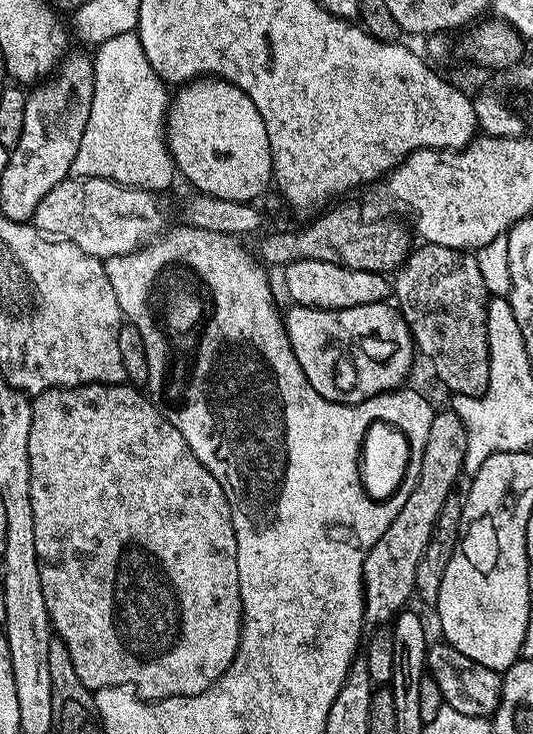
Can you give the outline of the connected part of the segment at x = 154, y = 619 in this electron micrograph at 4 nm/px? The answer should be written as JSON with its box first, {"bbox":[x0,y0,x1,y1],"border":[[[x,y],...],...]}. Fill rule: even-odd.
{"bbox":[28,382,260,702],"border":[[[125,382],[125,383],[122,383],[122,384],[98,384],[98,383],[94,383],[94,384],[86,384],[86,385],[84,385],[84,386],[83,386],[83,387],[55,387],[55,388],[50,388],[50,389],[46,389],[46,391],[44,391],[44,392],[43,392],[43,393],[41,393],[41,394],[40,394],[40,395],[37,395],[37,396],[36,396],[36,397],[35,397],[35,399],[33,399],[33,400],[32,400],[32,401],[31,401],[31,405],[32,405],[32,421],[31,421],[31,422],[30,422],[30,434],[29,434],[29,452],[28,452],[28,454],[29,454],[29,464],[30,464],[30,498],[31,498],[31,499],[32,499],[32,500],[33,500],[33,518],[34,518],[34,547],[35,547],[35,549],[36,549],[36,550],[37,550],[37,565],[38,565],[38,567],[40,567],[40,576],[41,576],[41,586],[42,586],[42,598],[44,598],[44,599],[45,599],[45,606],[46,606],[46,610],[47,610],[47,611],[48,611],[48,617],[49,617],[49,619],[50,619],[50,620],[51,620],[51,627],[52,627],[52,628],[53,628],[53,629],[54,629],[54,632],[55,632],[55,635],[56,635],[56,636],[57,636],[57,637],[59,637],[59,639],[62,639],[62,640],[64,640],[64,641],[65,641],[65,642],[66,642],[66,650],[70,650],[70,662],[74,662],[74,671],[75,671],[75,672],[76,672],[76,673],[78,673],[78,678],[82,678],[82,684],[83,684],[83,685],[84,685],[84,686],[86,686],[86,688],[87,688],[87,689],[90,689],[90,690],[92,690],[92,691],[93,691],[93,692],[95,692],[95,691],[96,691],[96,690],[98,690],[98,689],[106,689],[106,688],[118,688],[118,687],[123,687],[123,688],[133,688],[133,689],[134,689],[134,690],[135,690],[135,692],[136,692],[136,694],[137,694],[137,696],[139,696],[139,698],[141,698],[141,699],[142,699],[142,700],[144,700],[144,701],[146,701],[146,702],[155,702],[155,701],[157,701],[157,700],[164,700],[164,699],[168,699],[168,698],[170,698],[170,697],[174,697],[174,696],[197,696],[197,695],[198,695],[198,694],[200,694],[200,693],[204,693],[204,692],[206,692],[206,691],[208,691],[208,689],[209,689],[209,688],[211,688],[211,687],[212,687],[212,685],[213,685],[213,684],[215,684],[215,683],[217,683],[217,682],[218,682],[218,681],[219,681],[219,679],[220,679],[220,678],[221,678],[221,677],[222,677],[222,676],[223,676],[223,675],[224,675],[224,674],[225,674],[225,672],[227,672],[227,671],[228,671],[228,668],[229,668],[229,666],[230,666],[230,665],[231,665],[231,664],[232,664],[232,663],[235,663],[235,658],[236,658],[236,656],[237,656],[237,653],[238,653],[238,651],[240,651],[240,649],[241,649],[241,647],[242,647],[242,641],[240,641],[240,624],[241,624],[241,622],[242,622],[242,612],[243,612],[243,610],[245,610],[245,612],[246,612],[246,613],[248,613],[248,614],[252,614],[252,613],[254,613],[254,612],[255,612],[255,610],[256,610],[256,608],[255,608],[255,607],[256,607],[256,606],[257,606],[257,604],[258,604],[258,606],[259,606],[259,604],[260,604],[260,596],[259,596],[259,593],[258,593],[258,592],[256,592],[256,593],[254,593],[254,592],[252,592],[252,591],[254,591],[254,590],[255,590],[255,588],[256,588],[256,586],[255,586],[255,584],[254,584],[254,583],[256,583],[256,582],[255,582],[255,581],[252,581],[252,580],[250,580],[250,583],[248,583],[248,584],[246,584],[246,585],[245,585],[245,584],[244,584],[244,572],[245,572],[245,576],[246,576],[246,570],[245,570],[245,568],[244,568],[244,570],[243,570],[243,568],[242,568],[242,567],[240,567],[240,564],[241,564],[241,565],[242,565],[242,560],[241,560],[241,557],[240,557],[240,556],[239,556],[239,555],[238,555],[238,545],[237,545],[237,543],[236,543],[236,531],[235,531],[235,530],[234,530],[234,526],[233,526],[233,525],[232,525],[232,511],[231,511],[231,510],[230,510],[230,506],[229,506],[229,505],[228,505],[228,499],[227,499],[227,498],[226,498],[226,494],[225,494],[225,493],[224,493],[224,491],[223,491],[223,490],[222,490],[222,486],[218,486],[218,485],[217,485],[217,484],[216,484],[216,479],[215,479],[215,478],[214,478],[214,476],[213,476],[213,475],[211,475],[211,474],[210,474],[210,470],[206,470],[206,466],[202,466],[202,462],[198,462],[198,458],[197,458],[197,457],[196,457],[196,456],[195,456],[195,455],[194,455],[194,453],[192,453],[192,451],[191,451],[191,450],[190,450],[190,446],[188,446],[188,445],[187,445],[187,442],[186,442],[186,438],[182,438],[182,434],[180,434],[180,433],[179,433],[179,432],[178,432],[178,430],[177,430],[177,429],[176,429],[176,428],[175,428],[175,427],[174,427],[174,426],[173,426],[173,425],[172,425],[172,424],[171,424],[171,422],[169,422],[169,421],[168,421],[168,420],[167,420],[167,419],[166,419],[166,417],[165,417],[165,416],[164,416],[164,415],[163,415],[163,413],[162,413],[162,412],[161,412],[161,411],[160,411],[160,409],[159,409],[159,408],[157,408],[157,407],[156,407],[156,405],[155,405],[155,403],[153,403],[153,401],[152,401],[152,400],[151,400],[151,399],[149,399],[149,397],[148,397],[148,396],[147,396],[147,395],[145,395],[145,393],[144,393],[144,392],[143,392],[143,394],[144,394],[144,396],[145,396],[145,397],[144,397],[144,396],[143,396],[143,394],[142,394],[142,393],[140,393],[140,392],[142,392],[142,391],[141,391],[141,389],[140,389],[140,388],[139,388],[139,387],[136,387],[136,386],[133,386],[133,385],[132,385],[132,384],[131,384],[131,383],[128,383],[128,382]],[[244,594],[245,594],[245,596],[244,596],[244,598],[245,598],[245,600],[246,600],[246,602],[247,602],[247,604],[248,604],[248,605],[246,605],[246,606],[245,606],[245,608],[243,608],[243,606],[242,606],[242,595],[244,595]]]}

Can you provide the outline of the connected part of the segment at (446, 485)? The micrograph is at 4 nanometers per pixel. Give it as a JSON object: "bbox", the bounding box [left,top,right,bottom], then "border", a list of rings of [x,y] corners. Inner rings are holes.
{"bbox":[364,410,466,629],"border":[[[451,410],[437,411],[430,425],[430,434],[426,438],[418,482],[410,498],[406,498],[406,506],[402,506],[402,510],[398,512],[398,518],[390,522],[386,534],[378,538],[378,542],[364,559],[364,623],[369,629],[385,627],[407,605],[404,603],[413,599],[418,562],[426,550],[446,498],[465,471],[466,450],[466,430],[458,414]],[[415,528],[419,534],[411,534]]]}

